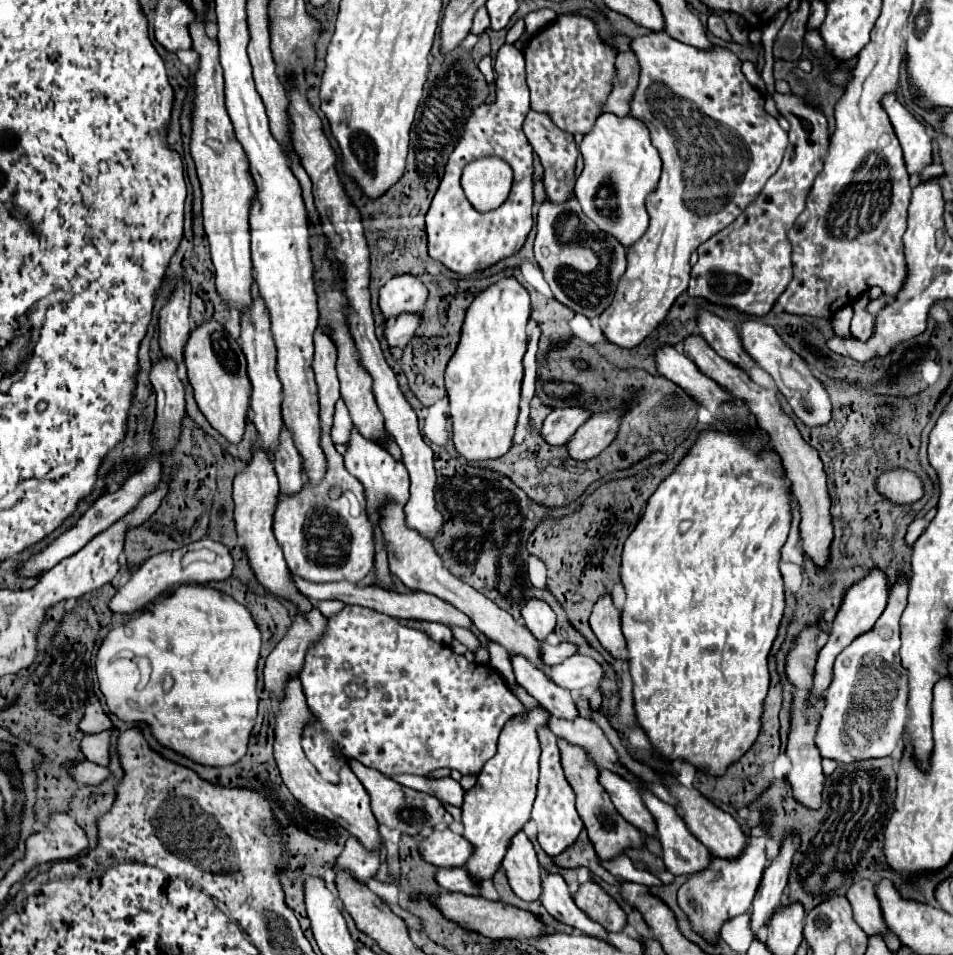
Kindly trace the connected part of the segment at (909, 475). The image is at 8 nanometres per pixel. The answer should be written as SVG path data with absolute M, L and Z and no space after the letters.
M892 469L878 475L876 491L892 505L912 505L924 497L924 483L914 471Z

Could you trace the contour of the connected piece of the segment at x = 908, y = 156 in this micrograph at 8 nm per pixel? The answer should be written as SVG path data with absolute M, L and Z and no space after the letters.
M886 95L882 105L900 139L906 171L910 175L920 175L922 169L932 163L932 139L926 135L924 125L910 115L896 95Z

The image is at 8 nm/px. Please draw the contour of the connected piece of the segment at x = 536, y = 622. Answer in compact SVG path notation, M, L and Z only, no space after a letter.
M530 599L522 609L522 617L524 625L538 641L544 641L556 629L556 613L540 599Z

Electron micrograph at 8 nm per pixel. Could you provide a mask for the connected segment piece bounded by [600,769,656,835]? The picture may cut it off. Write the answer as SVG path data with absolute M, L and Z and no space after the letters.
M602 769L600 783L606 789L606 793L610 795L612 803L616 805L620 815L628 823L632 823L634 827L638 827L646 835L656 835L656 821L652 819L650 811L644 807L644 801L640 799L638 789L630 781L614 775L608 769Z

